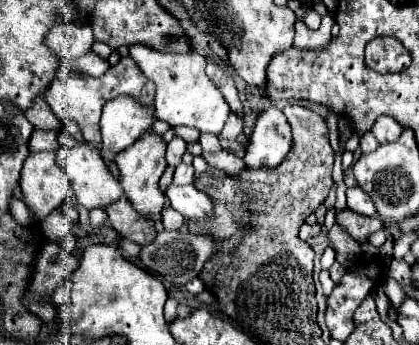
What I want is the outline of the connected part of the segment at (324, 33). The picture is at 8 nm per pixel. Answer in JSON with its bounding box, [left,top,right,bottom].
[294,17,334,49]

